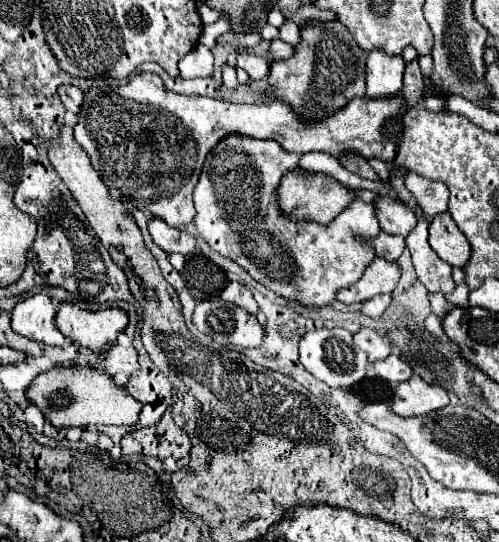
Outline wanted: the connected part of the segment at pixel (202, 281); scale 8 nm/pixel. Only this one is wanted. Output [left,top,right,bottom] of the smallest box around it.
[182,255,226,301]

